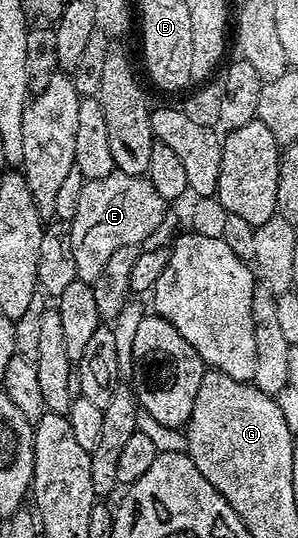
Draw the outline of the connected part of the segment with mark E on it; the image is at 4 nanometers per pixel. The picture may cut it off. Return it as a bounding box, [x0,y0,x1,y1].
[69,171,167,283]

